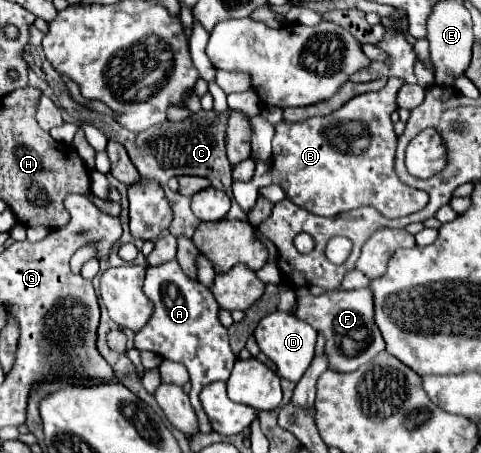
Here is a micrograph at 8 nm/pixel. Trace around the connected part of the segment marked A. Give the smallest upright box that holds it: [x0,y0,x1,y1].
[134,261,236,433]

